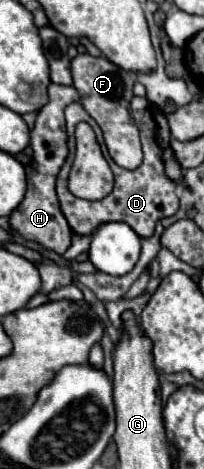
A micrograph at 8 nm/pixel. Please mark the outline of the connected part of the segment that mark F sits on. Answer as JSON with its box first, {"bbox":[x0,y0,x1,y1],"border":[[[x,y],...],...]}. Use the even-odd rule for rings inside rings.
{"bbox":[72,53,142,169],"border":[[[88,53],[76,55],[72,59],[72,77],[74,87],[80,93],[80,103],[84,109],[96,119],[104,133],[104,143],[108,147],[110,157],[124,169],[136,169],[142,163],[142,149],[138,127],[130,115],[130,101],[132,101],[132,87],[134,87],[134,73],[116,67],[106,57],[92,57]]]}

